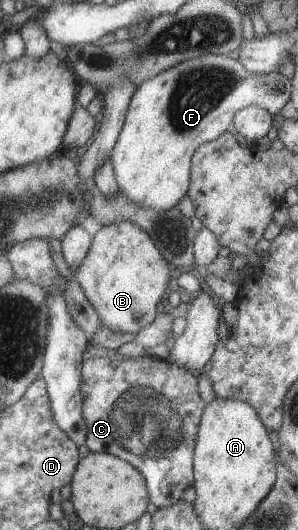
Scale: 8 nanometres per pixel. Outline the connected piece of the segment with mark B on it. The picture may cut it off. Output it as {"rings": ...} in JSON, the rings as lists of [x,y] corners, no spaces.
{"rings":[[[129,221],[110,224],[93,230],[93,242],[82,266],[72,272],[63,256],[62,242],[58,238],[48,238],[51,258],[58,266],[57,271],[67,280],[76,278],[84,295],[94,306],[102,327],[118,334],[137,334],[156,319],[157,304],[166,289],[174,285],[170,276],[169,263],[150,236],[138,224]]]}

